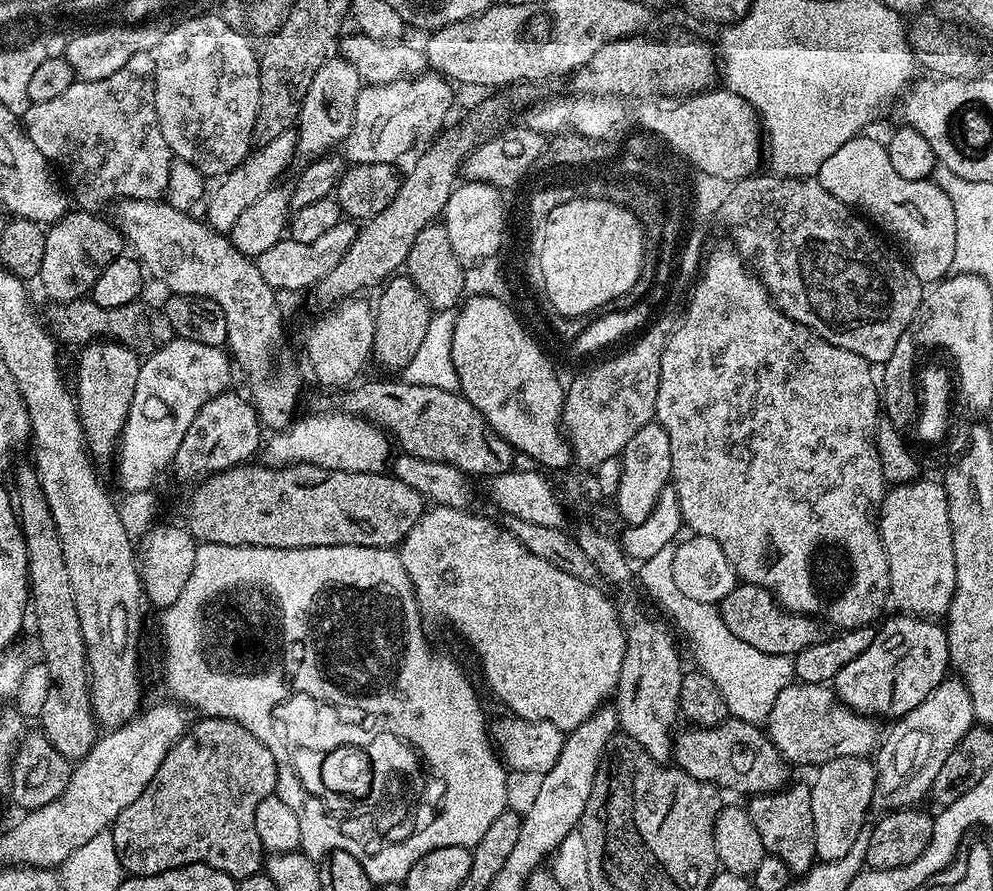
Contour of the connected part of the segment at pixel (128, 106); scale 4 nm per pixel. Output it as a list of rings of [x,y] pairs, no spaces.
[[[152,52],[134,54],[122,70],[110,74],[110,78],[97,80],[73,79],[70,90],[50,98],[50,102],[29,103],[22,113],[24,133],[38,146],[46,158],[60,156],[60,168],[76,191],[81,209],[95,213],[103,204],[127,198],[130,200],[158,200],[168,191],[168,179],[174,159],[166,138],[162,138],[162,126],[158,126],[158,110],[154,106],[154,58]]]

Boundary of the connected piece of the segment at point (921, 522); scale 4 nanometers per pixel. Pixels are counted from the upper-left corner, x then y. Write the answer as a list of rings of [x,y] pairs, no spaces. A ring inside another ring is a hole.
[[[927,478],[918,480],[911,480],[909,484],[898,484],[889,487],[884,493],[883,500],[880,501],[878,509],[878,527],[880,529],[880,541],[886,550],[886,562],[890,570],[890,600],[894,605],[897,604],[901,613],[910,616],[923,616],[925,618],[940,618],[947,613],[948,607],[951,606],[951,600],[955,594],[955,562],[954,562],[954,542],[951,538],[951,524],[950,524],[950,508],[947,506],[947,494],[944,492],[943,483],[937,482]]]

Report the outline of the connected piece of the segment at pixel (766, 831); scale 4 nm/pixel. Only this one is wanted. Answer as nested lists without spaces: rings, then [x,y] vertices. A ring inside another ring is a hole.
[[[789,783],[778,792],[753,795],[746,807],[754,826],[758,826],[758,835],[762,837],[762,846],[769,856],[782,858],[793,874],[805,874],[817,863],[815,846],[814,817],[811,809],[811,790],[807,783]]]

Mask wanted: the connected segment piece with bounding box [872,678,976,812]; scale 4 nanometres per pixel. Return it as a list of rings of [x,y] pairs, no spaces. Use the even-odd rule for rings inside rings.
[[[945,678],[922,705],[901,716],[886,732],[874,756],[876,780],[872,806],[880,812],[919,805],[932,791],[934,779],[950,751],[975,725],[970,690],[960,678]]]

